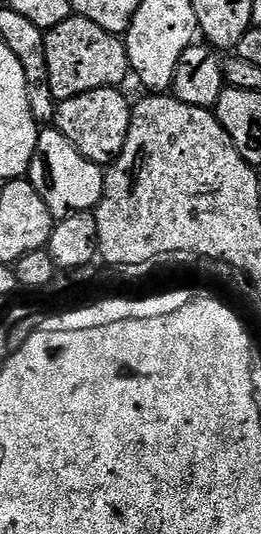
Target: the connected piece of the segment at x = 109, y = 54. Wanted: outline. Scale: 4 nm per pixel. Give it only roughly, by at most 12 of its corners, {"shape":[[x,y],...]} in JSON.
{"shape":[[72,16],[45,31],[55,103],[131,77],[119,35]]}

